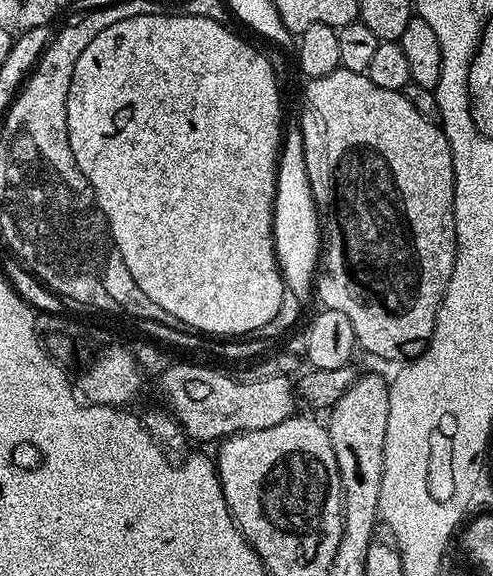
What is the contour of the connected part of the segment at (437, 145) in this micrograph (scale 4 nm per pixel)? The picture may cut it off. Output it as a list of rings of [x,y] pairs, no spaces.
[[[339,68],[339,69],[336,69],[336,70],[335,70],[335,71],[331,71],[331,75],[323,75],[323,76],[322,76],[322,77],[314,77],[314,78],[312,78],[312,80],[310,80],[310,81],[309,81],[309,82],[308,82],[308,84],[306,84],[306,85],[309,85],[309,86],[307,86],[307,87],[306,87],[306,89],[305,89],[305,97],[306,97],[306,99],[307,99],[307,100],[309,100],[309,102],[308,102],[308,103],[307,103],[307,105],[308,105],[308,108],[309,108],[309,109],[321,109],[321,117],[325,117],[325,125],[329,125],[329,134],[327,134],[327,136],[329,136],[329,165],[333,165],[333,173],[337,173],[337,189],[341,189],[341,209],[337,209],[337,217],[333,217],[333,225],[329,225],[329,246],[328,246],[328,247],[326,247],[326,249],[324,249],[324,250],[323,250],[323,256],[322,256],[322,257],[321,257],[321,258],[320,258],[320,261],[319,261],[319,272],[318,272],[318,273],[317,273],[317,274],[316,274],[316,277],[315,277],[315,297],[316,297],[316,293],[317,293],[317,297],[318,297],[318,299],[319,299],[319,300],[321,300],[321,301],[322,301],[322,302],[321,302],[321,303],[320,303],[320,304],[321,304],[321,305],[322,305],[322,306],[324,306],[324,308],[326,308],[326,309],[334,309],[334,310],[335,310],[335,311],[343,311],[343,315],[347,315],[347,319],[351,319],[351,327],[352,327],[352,328],[353,328],[353,330],[354,330],[354,331],[355,331],[355,335],[356,335],[356,336],[357,336],[357,344],[358,344],[358,346],[360,346],[360,348],[361,348],[361,349],[362,349],[362,350],[363,350],[363,349],[364,349],[364,348],[365,348],[365,349],[366,349],[366,351],[367,351],[367,352],[369,352],[369,353],[374,353],[374,355],[375,355],[375,356],[377,356],[377,357],[397,357],[397,356],[399,356],[399,355],[400,355],[400,353],[401,353],[401,349],[405,349],[405,348],[407,348],[407,347],[408,347],[408,345],[413,345],[413,344],[415,344],[415,343],[416,343],[416,341],[421,341],[421,342],[420,342],[420,343],[425,343],[425,342],[428,342],[428,340],[429,340],[429,338],[430,338],[430,337],[432,337],[432,336],[433,336],[433,328],[434,328],[434,327],[435,327],[435,319],[436,319],[436,318],[437,318],[437,312],[438,312],[438,311],[439,311],[439,303],[440,303],[440,302],[441,302],[441,300],[442,300],[442,299],[443,299],[443,295],[444,295],[444,294],[445,294],[445,292],[446,292],[446,291],[447,291],[447,283],[448,283],[448,282],[449,282],[449,280],[450,280],[450,279],[451,279],[451,271],[452,271],[452,270],[453,270],[453,268],[454,268],[454,267],[455,267],[455,259],[456,259],[456,258],[457,258],[457,236],[456,236],[456,235],[455,235],[455,215],[454,215],[454,214],[453,214],[453,188],[454,188],[454,187],[455,187],[455,175],[454,175],[454,174],[453,174],[453,160],[452,160],[452,159],[451,159],[451,147],[450,147],[450,146],[449,146],[449,140],[448,140],[448,139],[447,139],[447,135],[446,135],[446,134],[445,134],[445,130],[444,130],[444,129],[442,129],[442,128],[441,128],[441,126],[440,126],[440,124],[438,124],[438,122],[435,122],[435,121],[429,121],[429,120],[428,120],[428,119],[427,119],[427,118],[425,118],[425,117],[424,117],[424,116],[423,116],[423,115],[421,115],[421,114],[420,114],[420,113],[419,113],[419,111],[417,111],[417,110],[416,110],[416,109],[415,109],[415,107],[414,107],[414,106],[413,106],[413,105],[412,105],[412,104],[411,104],[411,102],[409,102],[409,101],[408,101],[408,99],[407,99],[407,98],[406,98],[406,97],[405,97],[405,94],[404,94],[404,92],[401,92],[401,91],[387,91],[387,87],[375,87],[375,83],[371,83],[371,79],[370,79],[370,78],[369,78],[369,76],[367,76],[367,75],[366,75],[366,74],[364,74],[364,73],[356,73],[356,72],[355,72],[355,71],[347,71],[347,70],[346,70],[346,69],[342,69],[342,68]]]

